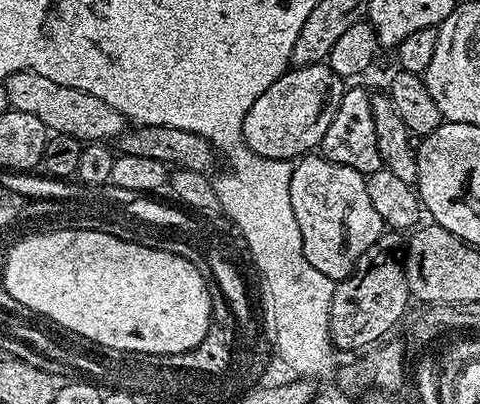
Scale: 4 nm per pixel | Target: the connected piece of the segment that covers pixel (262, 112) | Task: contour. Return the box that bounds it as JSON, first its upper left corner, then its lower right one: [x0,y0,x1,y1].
[243,62,345,161]

